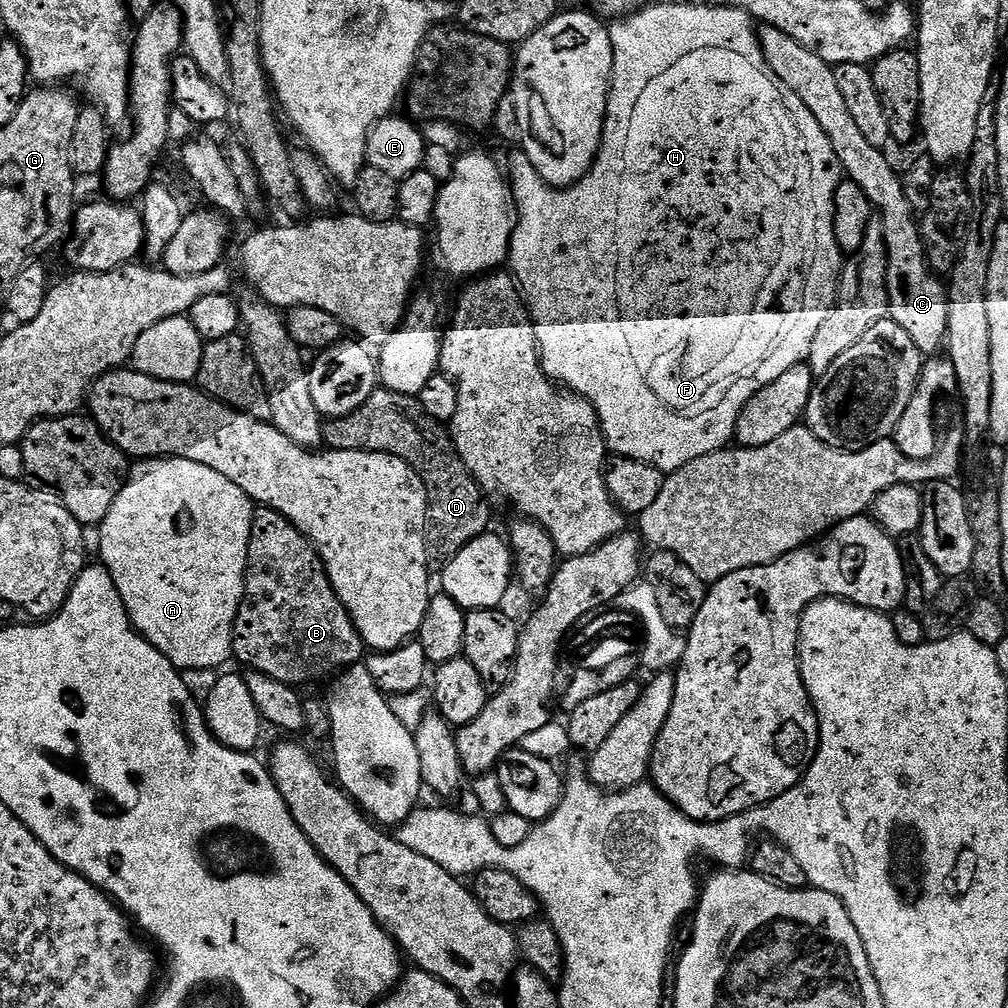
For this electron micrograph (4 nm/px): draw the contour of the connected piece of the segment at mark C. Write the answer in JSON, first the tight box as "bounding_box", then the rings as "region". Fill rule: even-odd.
{"bounding_box":[760,25,948,354],"region":[[[765,25],[760,37],[762,57],[768,63],[769,68],[775,72],[785,88],[795,93],[807,109],[814,114],[818,124],[828,131],[829,136],[832,137],[834,150],[840,159],[840,168],[846,173],[847,179],[858,182],[858,186],[862,186],[862,190],[868,194],[868,200],[873,209],[878,213],[878,222],[884,231],[884,241],[888,251],[888,269],[886,270],[888,316],[894,322],[898,322],[898,326],[902,326],[902,330],[906,330],[906,334],[910,334],[910,338],[914,338],[920,352],[925,354],[939,353],[936,351],[939,348],[941,351],[945,347],[948,335],[948,289],[945,281],[928,265],[928,255],[924,249],[924,239],[920,233],[918,216],[912,211],[910,202],[904,196],[903,187],[888,188],[888,180],[884,176],[890,175],[892,168],[888,165],[887,158],[874,146],[870,146],[870,142],[866,142],[866,138],[862,138],[862,130],[858,130],[858,126],[854,126],[854,118],[850,118],[850,110],[846,110],[846,102],[843,101],[842,92],[838,87],[833,65],[828,64],[824,59],[818,57],[816,52],[810,51],[808,47],[802,46],[796,39],[790,38],[788,34],[776,27]]]}

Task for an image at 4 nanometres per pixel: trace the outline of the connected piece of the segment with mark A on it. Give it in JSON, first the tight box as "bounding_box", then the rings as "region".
{"bounding_box":[99,456,254,670],"region":[[[177,456],[144,458],[129,471],[110,514],[99,525],[100,560],[126,606],[132,626],[178,670],[220,668],[233,659],[232,627],[244,601],[254,505],[226,474]]]}

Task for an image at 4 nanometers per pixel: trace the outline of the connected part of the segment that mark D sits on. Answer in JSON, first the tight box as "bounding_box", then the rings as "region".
{"bounding_box":[324,386,488,558],"region":[[[377,386],[349,416],[333,419],[325,427],[324,438],[332,450],[358,450],[359,452],[389,452],[408,461],[430,489],[430,552],[433,557],[451,558],[474,538],[485,535],[488,528],[488,504],[485,493],[467,468],[460,463],[451,447],[440,449],[444,440],[436,436],[432,444],[416,429],[408,416],[420,416],[422,409],[417,397],[403,396],[390,389]]]}

